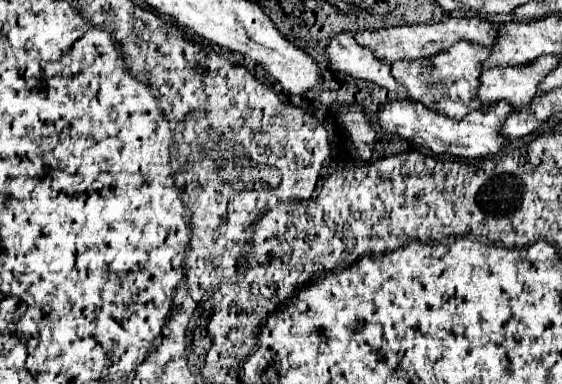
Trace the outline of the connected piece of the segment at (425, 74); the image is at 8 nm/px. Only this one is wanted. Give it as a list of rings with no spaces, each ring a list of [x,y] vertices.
[[[459,40],[451,48],[435,56],[417,58],[417,60],[401,60],[401,62],[391,64],[391,76],[415,100],[459,120],[465,116],[465,112],[487,108],[475,100],[475,88],[479,86],[477,82],[481,74],[477,68],[479,68],[479,60],[485,60],[485,56],[487,56],[487,48],[483,48],[481,44]]]

